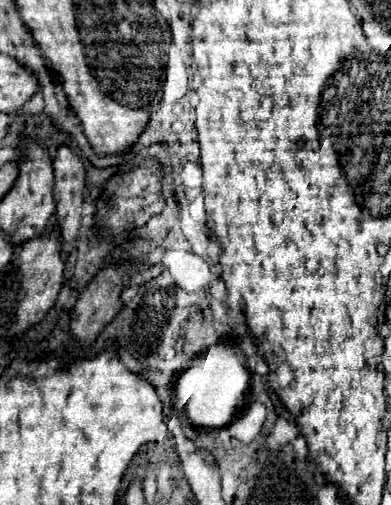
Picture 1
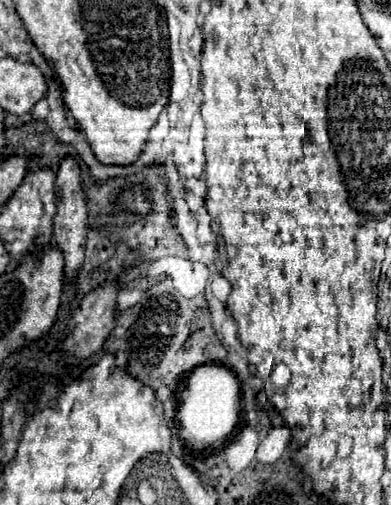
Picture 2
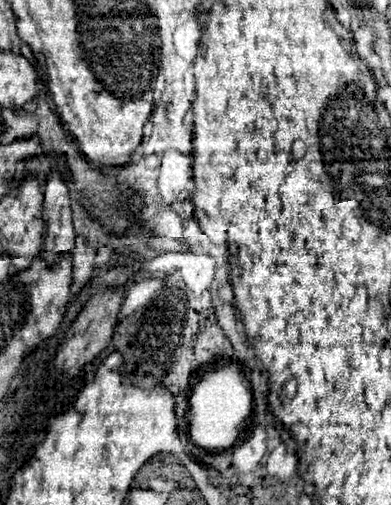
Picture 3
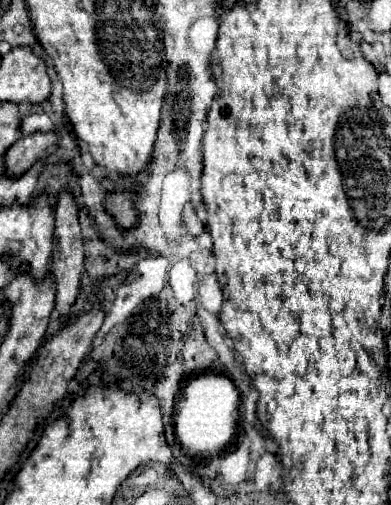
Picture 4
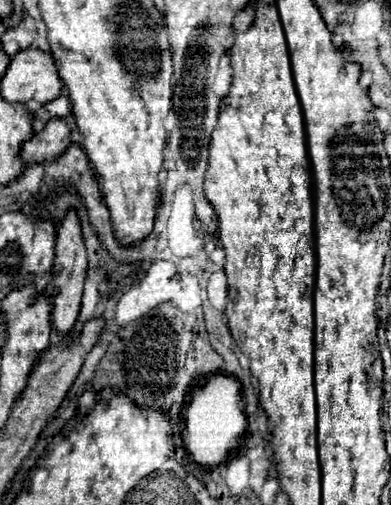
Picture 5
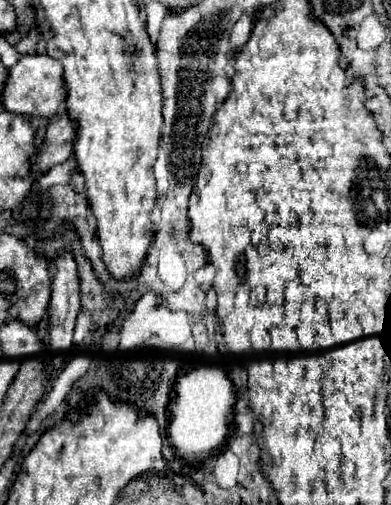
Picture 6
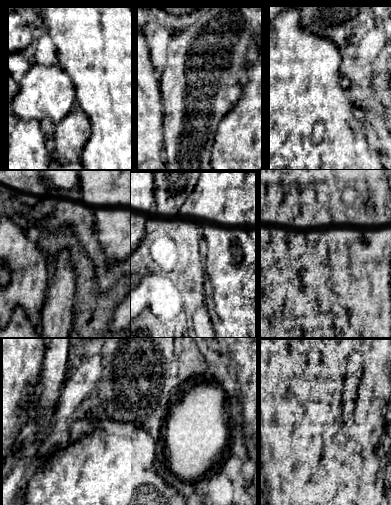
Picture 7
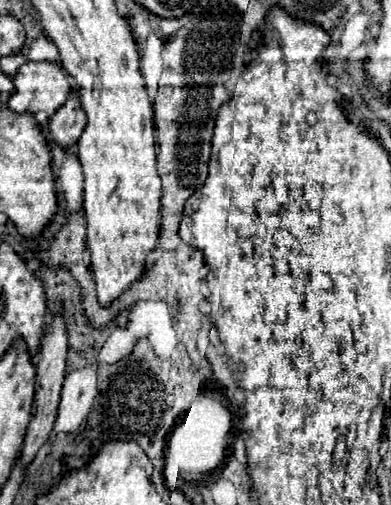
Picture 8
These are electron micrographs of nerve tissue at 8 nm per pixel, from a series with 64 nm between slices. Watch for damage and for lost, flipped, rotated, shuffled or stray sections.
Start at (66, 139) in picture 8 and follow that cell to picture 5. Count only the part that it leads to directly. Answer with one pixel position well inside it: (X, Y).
(55, 140)

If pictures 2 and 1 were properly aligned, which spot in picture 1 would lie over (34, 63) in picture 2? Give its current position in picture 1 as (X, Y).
(30, 62)

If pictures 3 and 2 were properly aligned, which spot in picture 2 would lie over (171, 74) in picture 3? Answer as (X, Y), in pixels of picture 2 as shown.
(181, 80)

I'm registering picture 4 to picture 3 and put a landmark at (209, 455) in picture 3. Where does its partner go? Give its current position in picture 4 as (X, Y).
(198, 457)

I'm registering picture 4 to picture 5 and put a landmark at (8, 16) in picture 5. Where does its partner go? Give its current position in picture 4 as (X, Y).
(3, 16)

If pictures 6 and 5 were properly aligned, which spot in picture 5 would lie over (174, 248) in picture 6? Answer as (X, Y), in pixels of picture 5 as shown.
(183, 232)

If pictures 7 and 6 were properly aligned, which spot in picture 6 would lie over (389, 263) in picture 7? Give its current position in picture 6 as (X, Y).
(388, 283)

